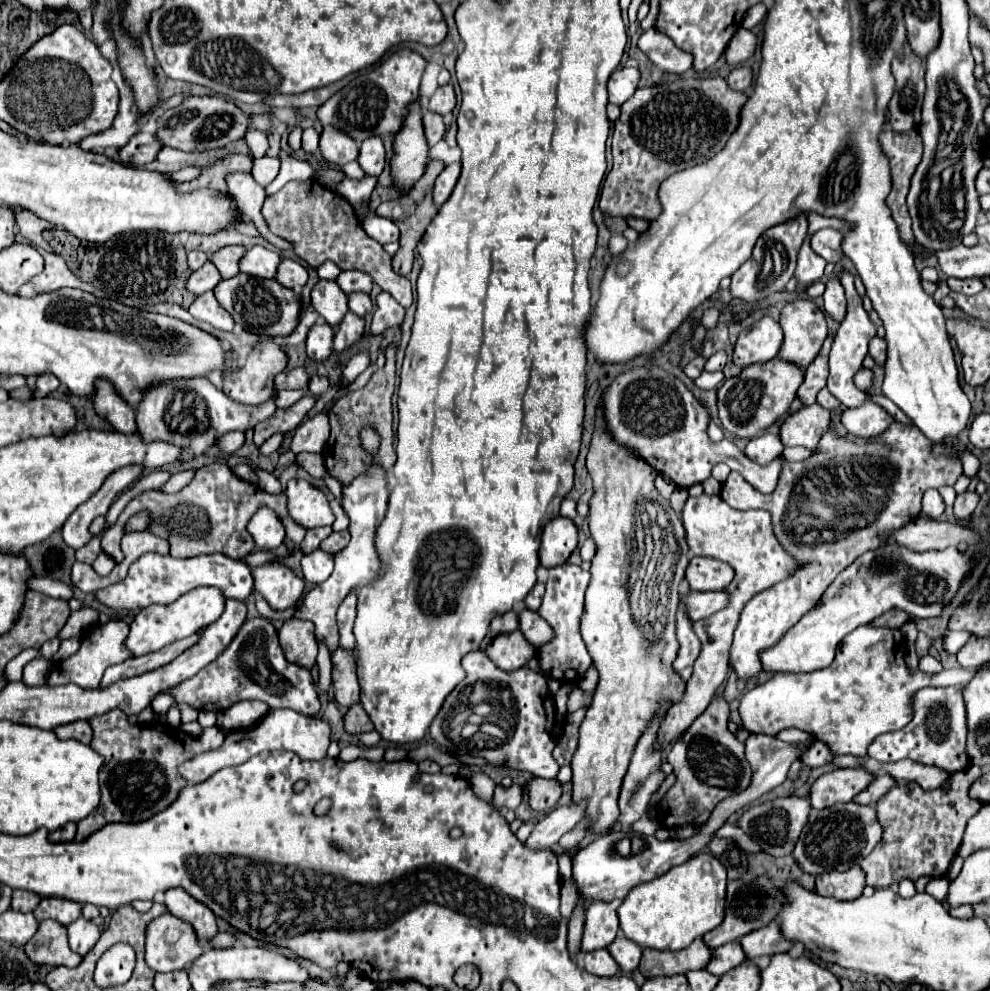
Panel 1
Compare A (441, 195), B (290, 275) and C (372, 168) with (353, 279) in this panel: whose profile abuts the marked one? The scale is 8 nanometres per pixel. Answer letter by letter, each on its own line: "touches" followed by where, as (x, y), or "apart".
A: apart
B: apart
C: apart

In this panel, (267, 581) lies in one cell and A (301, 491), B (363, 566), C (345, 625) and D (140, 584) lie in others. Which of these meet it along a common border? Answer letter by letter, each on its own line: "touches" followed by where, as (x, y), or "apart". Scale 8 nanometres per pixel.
A: apart
B: touches (301, 598)
C: apart
D: touches (253, 580)

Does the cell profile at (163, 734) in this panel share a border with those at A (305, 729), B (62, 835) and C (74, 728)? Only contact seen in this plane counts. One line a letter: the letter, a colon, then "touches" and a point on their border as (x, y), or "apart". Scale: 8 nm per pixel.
A: touches (196, 754)
B: touches (75, 831)
C: touches (91, 731)

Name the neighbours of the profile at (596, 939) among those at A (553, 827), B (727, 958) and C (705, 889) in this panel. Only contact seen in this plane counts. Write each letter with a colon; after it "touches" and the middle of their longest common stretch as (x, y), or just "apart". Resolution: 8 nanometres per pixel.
A: apart
B: apart
C: touches (618, 916)

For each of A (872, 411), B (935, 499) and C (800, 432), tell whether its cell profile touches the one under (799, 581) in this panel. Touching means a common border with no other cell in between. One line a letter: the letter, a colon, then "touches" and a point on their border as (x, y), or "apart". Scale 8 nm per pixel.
A: touches (884, 431)
B: touches (922, 496)
C: touches (823, 435)

